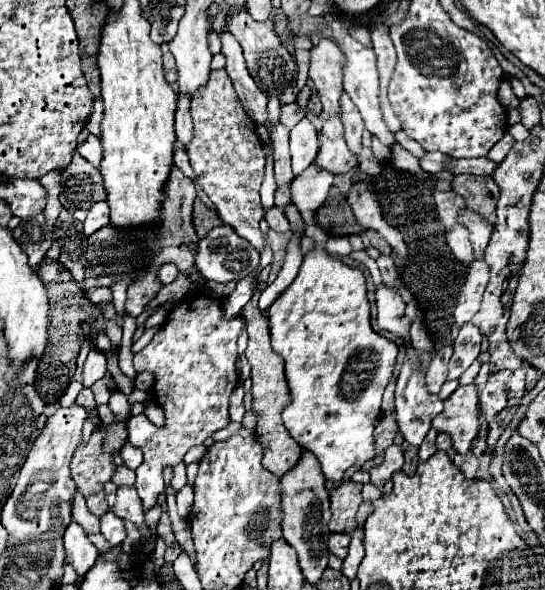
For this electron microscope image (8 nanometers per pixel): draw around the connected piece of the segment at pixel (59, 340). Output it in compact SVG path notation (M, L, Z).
M46 257L38 267L38 275L48 291L48 301L50 301L50 327L48 329L50 331L48 331L46 355L38 363L34 387L36 387L38 395L50 405L50 403L58 403L60 397L66 393L66 389L74 377L74 371L76 371L76 357L80 351L80 343L84 341L86 335L90 335L90 327L102 315L98 313L98 307L92 305L84 297L84 293L80 291L80 285L76 285L76 281L72 281L72 275L68 273L68 269L60 267L58 261L48 261L48 257Z

